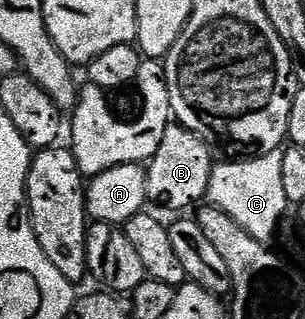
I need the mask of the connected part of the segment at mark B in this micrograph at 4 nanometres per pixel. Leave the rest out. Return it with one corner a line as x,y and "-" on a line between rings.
175,122
168,124
166,128
165,134
163,134
162,143
159,147
159,150
155,152
155,154
152,156
152,159
149,161
148,167
147,167
147,196
149,203
152,203
153,205
156,203
164,208
168,208
170,210
182,210
184,208
188,208
192,205
194,205
196,202
201,203
206,197
207,192
209,188
209,180
212,177
212,169
214,167
214,159
212,160
213,151
211,150
211,147
205,143
204,140
198,138
196,134
194,134
192,131
186,130
184,127
182,127
180,124
177,124

